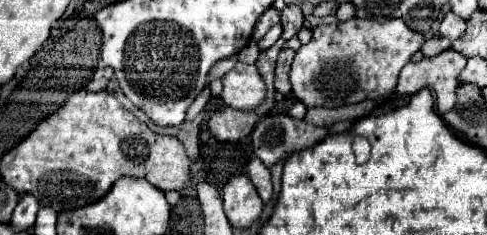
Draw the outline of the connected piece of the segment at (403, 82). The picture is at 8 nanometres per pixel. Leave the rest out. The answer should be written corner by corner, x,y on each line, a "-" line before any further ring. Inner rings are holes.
447,49
435,57
427,57
419,63
407,63
401,69
397,91
401,95
413,95
423,87
429,87
437,99
437,111
443,115
455,105
455,91
459,87
459,73
467,59
461,53

